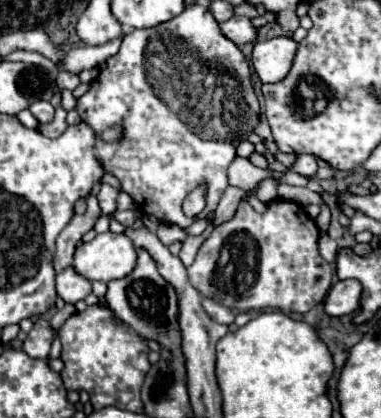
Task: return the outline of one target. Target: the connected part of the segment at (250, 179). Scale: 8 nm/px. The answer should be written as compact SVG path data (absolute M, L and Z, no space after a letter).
M235 157L235 161L228 168L228 181L230 185L247 189L257 185L267 177L279 178L282 174L282 172L268 171L267 169L256 167L249 159Z

